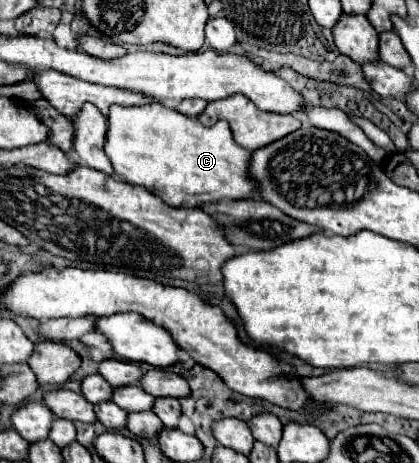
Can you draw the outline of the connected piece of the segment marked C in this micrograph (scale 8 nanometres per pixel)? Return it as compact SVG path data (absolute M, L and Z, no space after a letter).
M161 102L145 106L113 106L105 140L115 174L129 184L155 192L169 206L199 208L217 200L257 196L257 184L249 180L249 150L235 144L225 120L207 128Z

